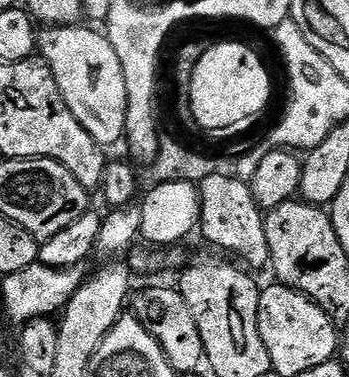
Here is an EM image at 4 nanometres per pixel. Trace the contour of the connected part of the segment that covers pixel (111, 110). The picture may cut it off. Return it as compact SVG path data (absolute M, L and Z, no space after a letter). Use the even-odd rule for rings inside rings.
M84 25L47 27L37 35L37 51L57 81L69 113L81 121L85 133L100 145L124 138L127 130L127 94L121 61L102 30L90 31Z

